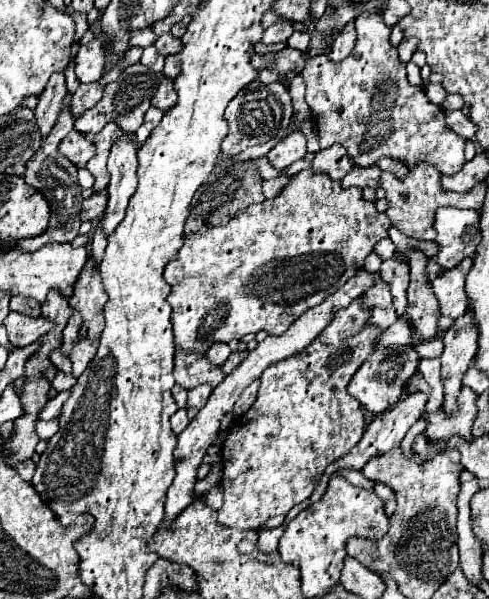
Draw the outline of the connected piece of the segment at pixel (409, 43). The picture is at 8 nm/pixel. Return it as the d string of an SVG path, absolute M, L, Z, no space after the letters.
M406 39L398 45L398 55L400 55L400 61L402 63L408 63L412 59L412 55L416 53L416 45L418 45L418 39Z

